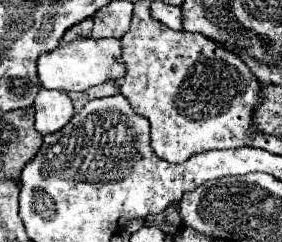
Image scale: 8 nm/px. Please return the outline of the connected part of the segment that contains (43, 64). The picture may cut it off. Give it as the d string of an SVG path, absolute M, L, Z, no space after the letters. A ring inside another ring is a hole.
M76 39L72 43L60 43L54 51L42 53L36 61L40 87L60 91L86 91L92 85L104 81L116 81L124 77L124 67L118 61L120 41L118 39Z

